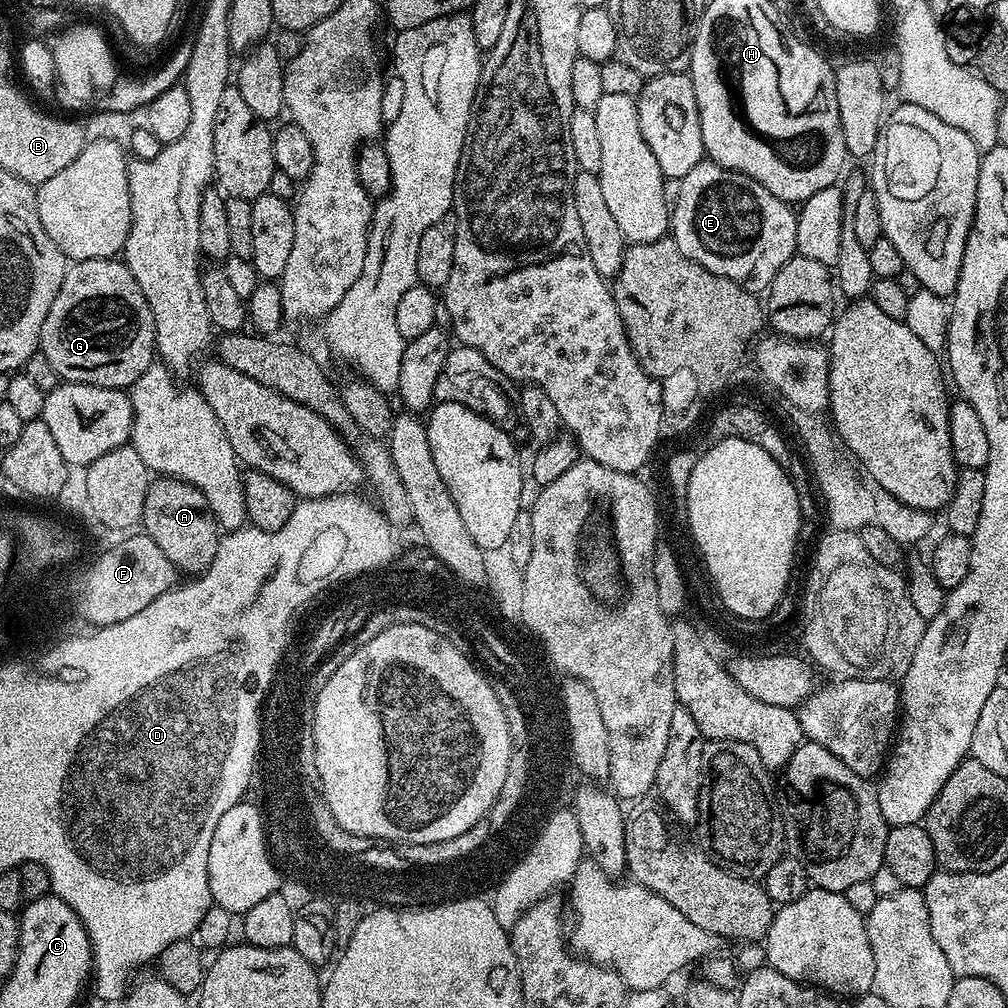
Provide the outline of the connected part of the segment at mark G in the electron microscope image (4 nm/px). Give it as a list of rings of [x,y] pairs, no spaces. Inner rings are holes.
[[[119,259],[78,260],[69,263],[66,278],[50,305],[50,314],[42,322],[42,338],[39,351],[50,358],[50,366],[59,374],[61,381],[73,384],[93,384],[103,388],[131,389],[132,384],[146,374],[156,356],[156,331],[154,314],[146,302],[134,274]]]

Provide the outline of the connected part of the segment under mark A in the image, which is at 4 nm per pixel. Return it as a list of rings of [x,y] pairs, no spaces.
[[[157,477],[149,485],[141,525],[162,554],[173,562],[179,573],[203,575],[217,554],[220,532],[209,504],[200,490],[172,477]]]

